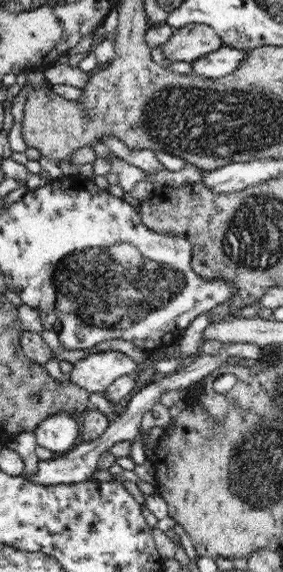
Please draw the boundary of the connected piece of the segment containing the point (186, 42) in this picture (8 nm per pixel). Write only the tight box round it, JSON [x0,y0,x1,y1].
[163,23,223,63]

